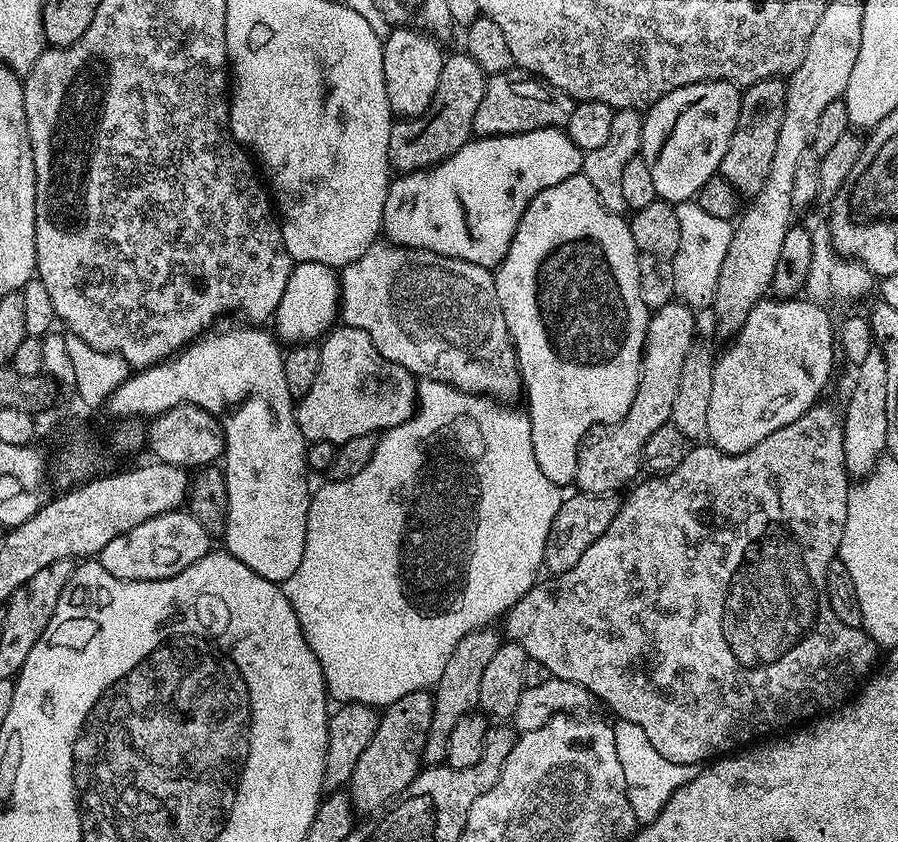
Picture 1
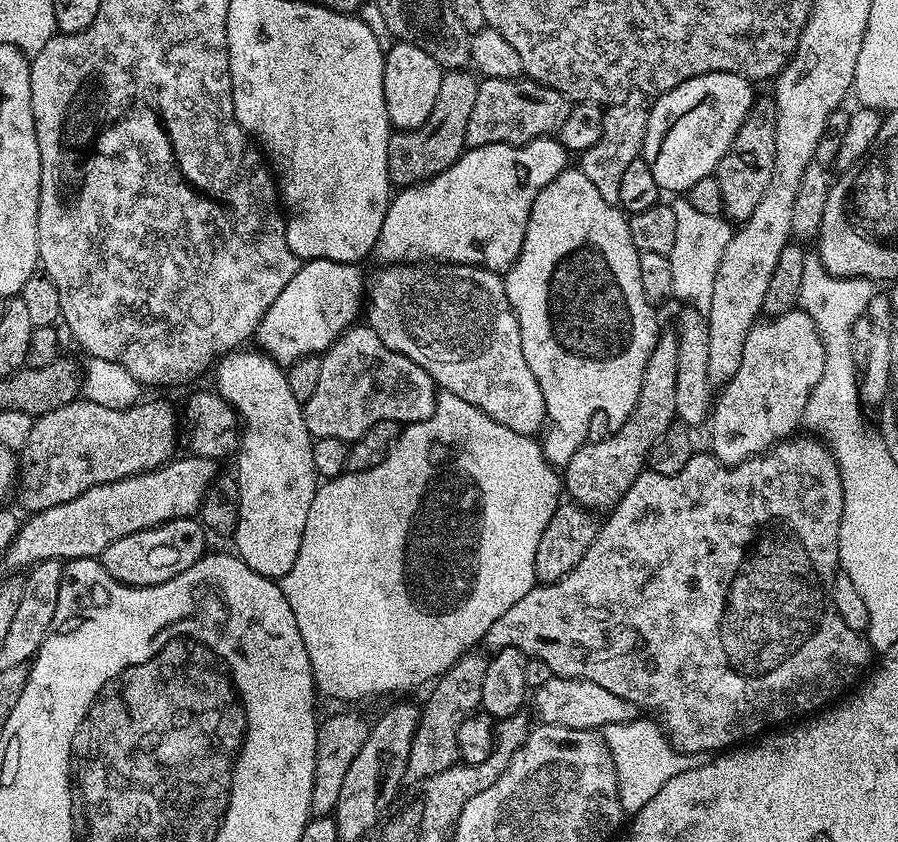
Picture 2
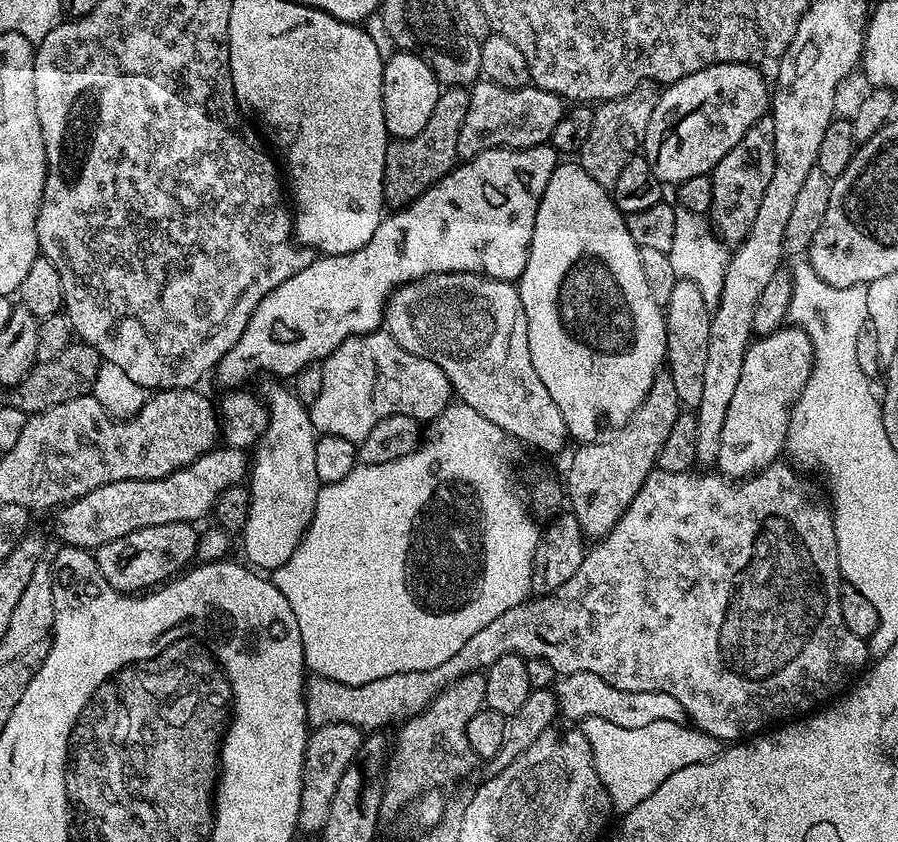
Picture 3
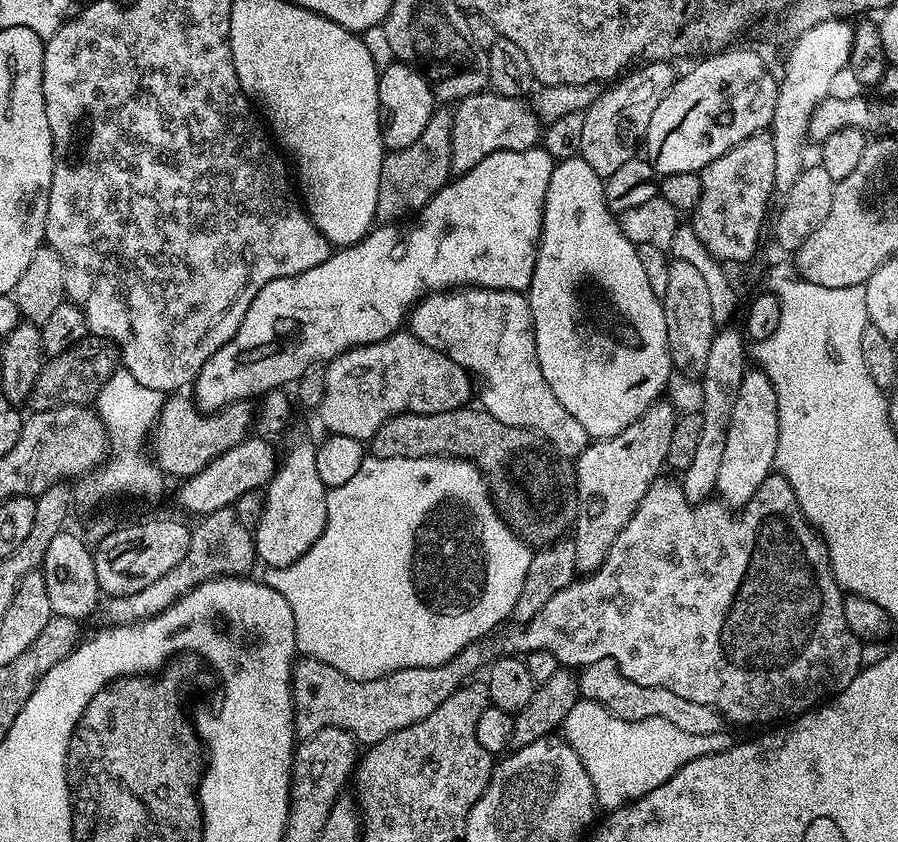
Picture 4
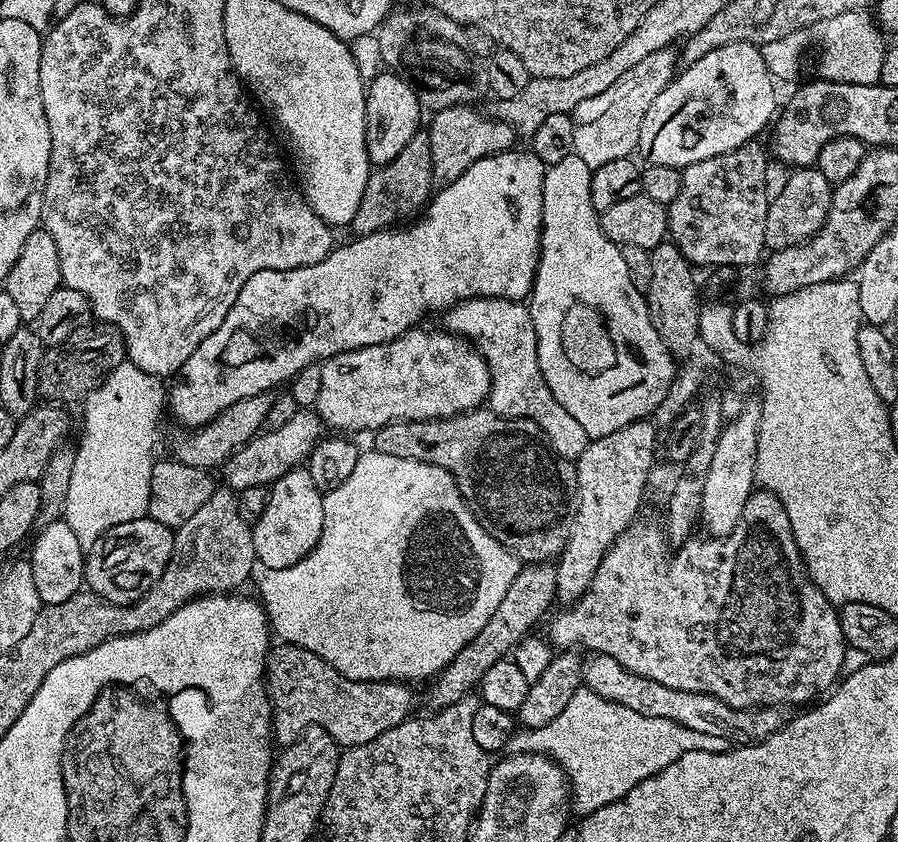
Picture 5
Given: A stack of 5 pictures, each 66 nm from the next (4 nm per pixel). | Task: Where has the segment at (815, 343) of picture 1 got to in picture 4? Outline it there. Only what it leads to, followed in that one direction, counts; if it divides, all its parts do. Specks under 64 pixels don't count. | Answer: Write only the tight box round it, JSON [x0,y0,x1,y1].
[716,370,778,510]

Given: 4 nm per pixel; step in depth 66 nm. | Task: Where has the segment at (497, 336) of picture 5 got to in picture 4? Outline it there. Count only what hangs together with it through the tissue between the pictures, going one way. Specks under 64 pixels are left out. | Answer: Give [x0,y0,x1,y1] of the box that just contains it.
[410,286,588,458]

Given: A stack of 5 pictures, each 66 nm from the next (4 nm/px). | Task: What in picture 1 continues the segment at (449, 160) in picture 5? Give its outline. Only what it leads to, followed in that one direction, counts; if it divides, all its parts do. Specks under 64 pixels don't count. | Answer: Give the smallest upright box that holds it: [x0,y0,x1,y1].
[472,72,576,137]

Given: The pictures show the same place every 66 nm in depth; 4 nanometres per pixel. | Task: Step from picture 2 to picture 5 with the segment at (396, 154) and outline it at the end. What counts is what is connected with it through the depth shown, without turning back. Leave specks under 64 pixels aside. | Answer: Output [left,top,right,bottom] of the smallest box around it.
[351,134,434,237]

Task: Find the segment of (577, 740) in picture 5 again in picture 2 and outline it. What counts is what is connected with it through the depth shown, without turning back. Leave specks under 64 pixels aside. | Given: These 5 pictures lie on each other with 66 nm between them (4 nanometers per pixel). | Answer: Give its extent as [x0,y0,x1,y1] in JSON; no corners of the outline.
[602,718,702,814]

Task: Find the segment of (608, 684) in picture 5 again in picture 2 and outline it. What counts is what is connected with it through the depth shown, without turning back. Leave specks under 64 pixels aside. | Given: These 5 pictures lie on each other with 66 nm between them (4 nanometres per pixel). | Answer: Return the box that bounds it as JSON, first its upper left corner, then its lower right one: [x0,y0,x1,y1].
[530,676,638,730]

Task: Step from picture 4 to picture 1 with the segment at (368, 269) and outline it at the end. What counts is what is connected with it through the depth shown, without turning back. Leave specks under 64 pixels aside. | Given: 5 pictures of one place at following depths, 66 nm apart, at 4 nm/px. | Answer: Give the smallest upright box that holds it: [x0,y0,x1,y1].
[274,128,584,345]

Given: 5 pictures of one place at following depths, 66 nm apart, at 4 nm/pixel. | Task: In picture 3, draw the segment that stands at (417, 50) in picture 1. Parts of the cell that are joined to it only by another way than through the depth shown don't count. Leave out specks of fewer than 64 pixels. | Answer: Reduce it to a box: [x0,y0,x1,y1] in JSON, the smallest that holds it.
[382,50,442,140]

